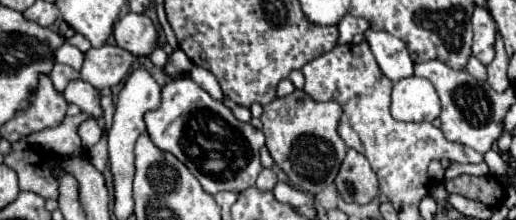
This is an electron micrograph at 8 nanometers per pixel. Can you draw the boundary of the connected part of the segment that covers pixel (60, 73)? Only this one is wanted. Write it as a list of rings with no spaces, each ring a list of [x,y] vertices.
[[[57,63],[57,65],[53,67],[53,71],[51,71],[53,87],[55,87],[59,93],[63,93],[65,87],[67,87],[67,83],[71,83],[71,81],[75,81],[75,79],[79,79],[79,71],[75,71],[75,69],[69,67],[69,65]]]

